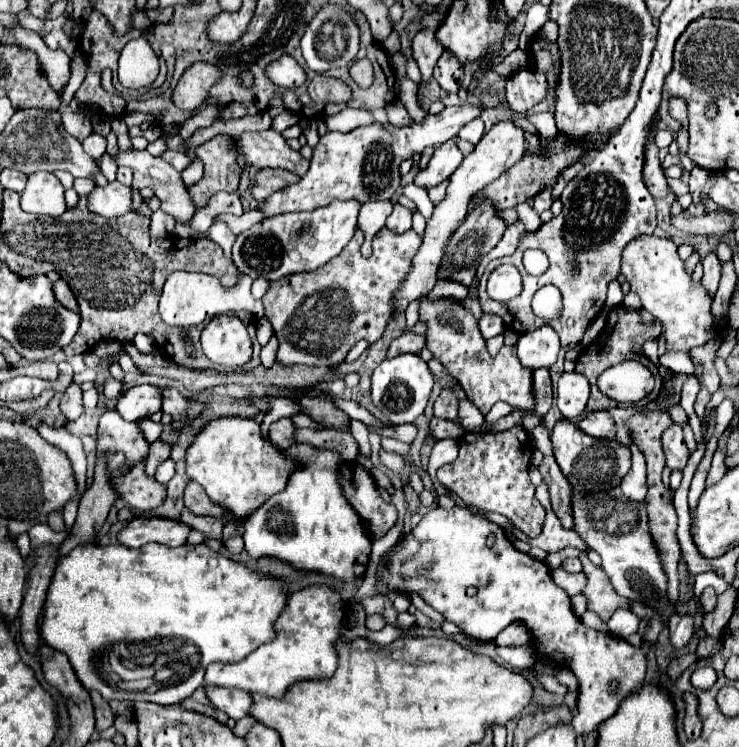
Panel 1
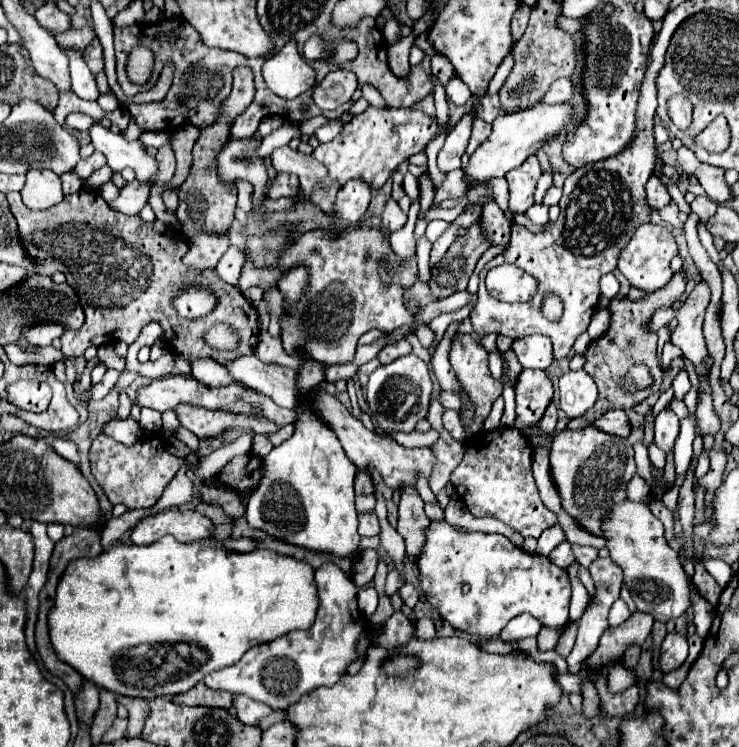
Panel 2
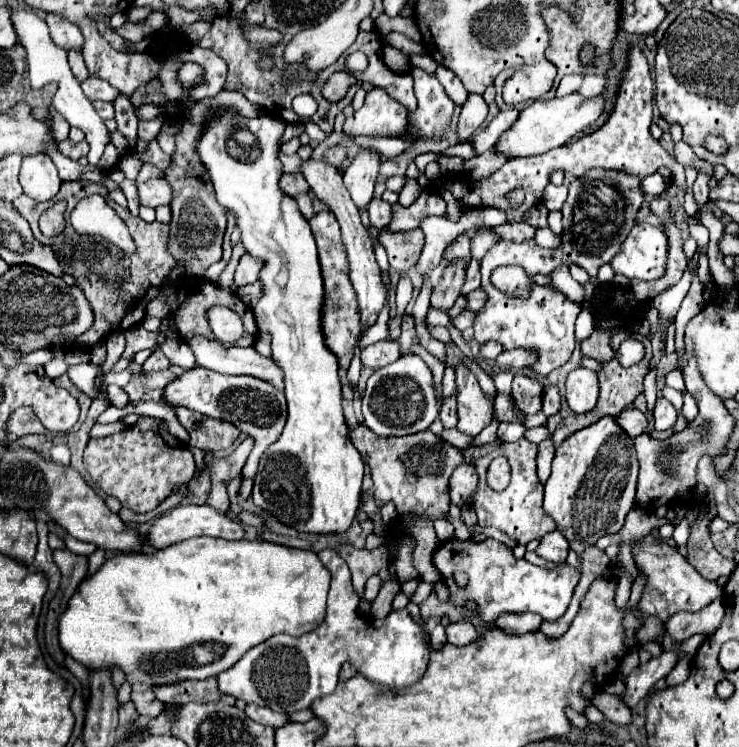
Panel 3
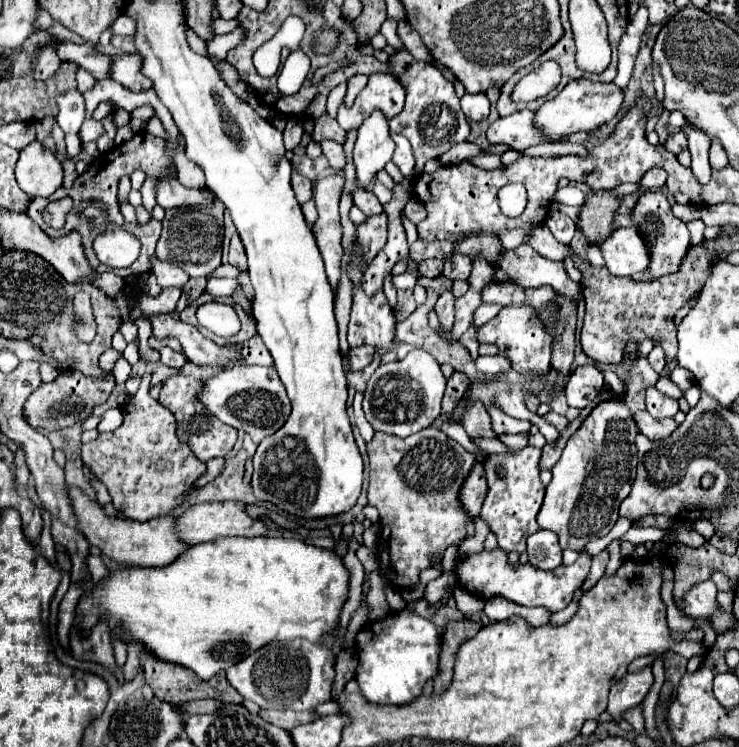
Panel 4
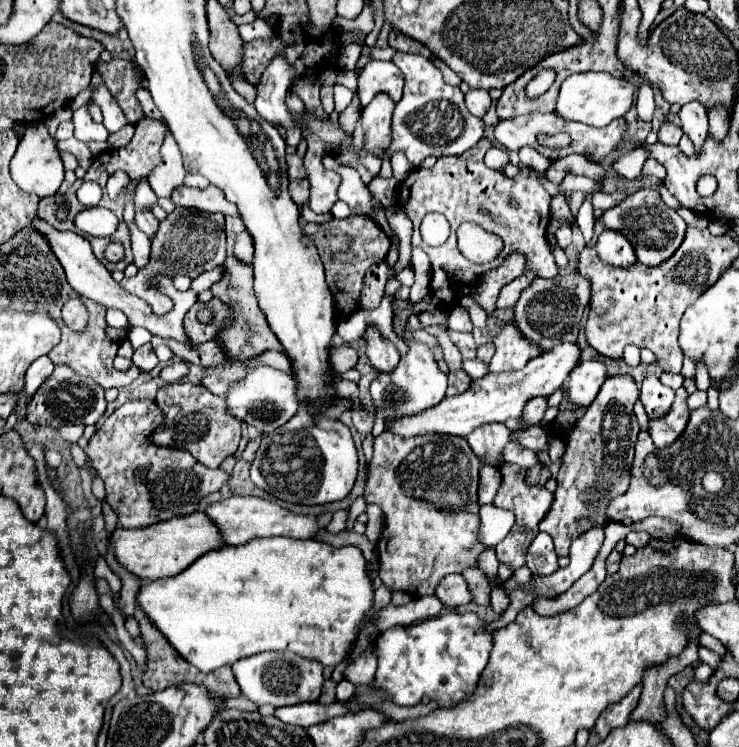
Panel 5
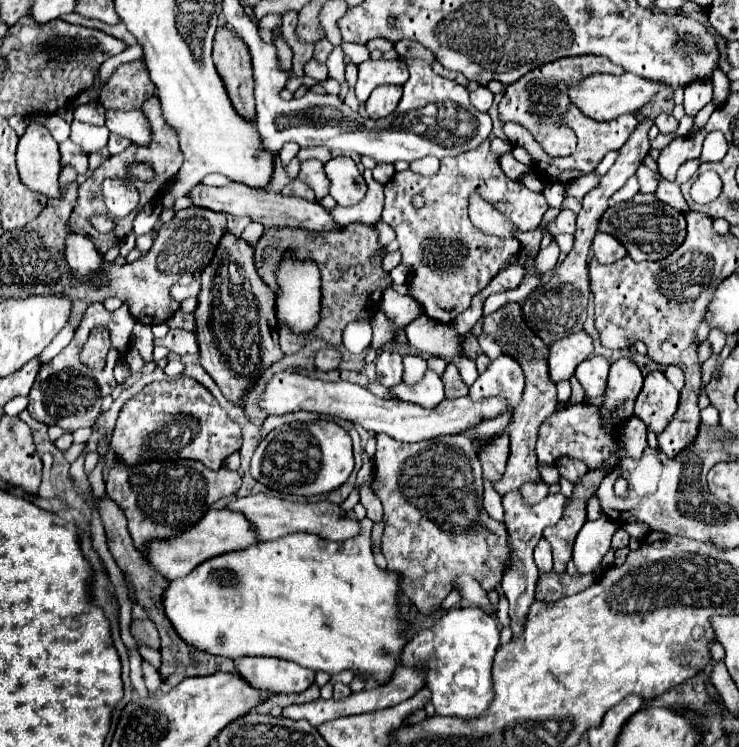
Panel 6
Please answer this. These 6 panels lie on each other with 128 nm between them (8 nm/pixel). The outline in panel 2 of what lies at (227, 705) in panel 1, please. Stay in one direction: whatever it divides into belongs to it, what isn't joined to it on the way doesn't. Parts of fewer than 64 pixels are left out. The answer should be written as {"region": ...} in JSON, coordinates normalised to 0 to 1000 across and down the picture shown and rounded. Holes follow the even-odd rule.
{"region":[[[319,932],[317,945],[322,950],[322,961],[330,964],[330,969],[349,969],[368,953],[368,948],[360,942],[346,942],[346,937],[336,937],[336,932]]]}

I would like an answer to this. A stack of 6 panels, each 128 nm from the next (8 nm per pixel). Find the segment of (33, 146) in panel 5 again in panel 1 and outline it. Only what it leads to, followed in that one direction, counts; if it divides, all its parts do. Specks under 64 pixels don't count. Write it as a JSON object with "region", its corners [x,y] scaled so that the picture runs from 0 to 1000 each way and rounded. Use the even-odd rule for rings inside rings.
{"region":[[[46,230],[30,257],[30,281],[43,286],[81,289],[89,284],[87,249],[68,230]]]}

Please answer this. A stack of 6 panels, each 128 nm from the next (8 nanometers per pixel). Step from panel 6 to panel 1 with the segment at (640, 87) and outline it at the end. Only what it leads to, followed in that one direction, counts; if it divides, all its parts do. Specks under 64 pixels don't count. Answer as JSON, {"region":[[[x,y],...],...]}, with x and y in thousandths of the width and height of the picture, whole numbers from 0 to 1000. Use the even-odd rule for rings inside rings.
{"region":[[[674,161],[663,171],[663,177],[658,177],[655,185],[644,193],[641,203],[628,209],[628,217],[622,220],[622,225],[609,236],[604,265],[587,278],[587,286],[585,286],[585,292],[576,303],[571,329],[558,348],[558,364],[555,364],[549,380],[544,380],[544,391],[536,394],[536,402],[533,402],[536,415],[549,415],[555,402],[560,402],[571,394],[579,394],[587,386],[590,364],[593,364],[593,356],[595,356],[595,348],[598,348],[601,329],[609,321],[609,316],[614,313],[614,308],[625,300],[625,295],[633,284],[633,268],[644,257],[650,257],[650,252],[660,249],[666,241],[671,241],[687,225],[693,225],[698,217],[704,217],[709,206],[712,206],[712,177],[709,177],[709,171],[698,169],[693,161]]]}

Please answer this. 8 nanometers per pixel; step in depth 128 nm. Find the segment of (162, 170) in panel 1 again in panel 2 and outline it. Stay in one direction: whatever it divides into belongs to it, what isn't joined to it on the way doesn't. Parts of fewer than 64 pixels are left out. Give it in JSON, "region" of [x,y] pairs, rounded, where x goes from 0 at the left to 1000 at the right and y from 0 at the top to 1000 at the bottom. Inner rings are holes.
{"region":[[[124,166],[119,177],[127,201],[143,206],[146,222],[154,230],[165,230],[171,222],[176,222],[184,230],[184,241],[206,241],[206,236],[211,233],[211,214],[200,209],[187,190],[173,190],[165,179],[154,179],[149,171],[141,171],[138,166]]]}

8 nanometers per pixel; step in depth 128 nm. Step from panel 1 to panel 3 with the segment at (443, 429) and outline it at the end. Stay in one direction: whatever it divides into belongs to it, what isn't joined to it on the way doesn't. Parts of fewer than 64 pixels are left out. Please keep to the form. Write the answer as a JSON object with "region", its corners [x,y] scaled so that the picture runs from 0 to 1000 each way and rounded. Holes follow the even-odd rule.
{"region":[[[609,530],[609,533],[601,533],[598,538],[598,546],[595,546],[595,562],[601,568],[601,573],[617,573],[617,530]]]}

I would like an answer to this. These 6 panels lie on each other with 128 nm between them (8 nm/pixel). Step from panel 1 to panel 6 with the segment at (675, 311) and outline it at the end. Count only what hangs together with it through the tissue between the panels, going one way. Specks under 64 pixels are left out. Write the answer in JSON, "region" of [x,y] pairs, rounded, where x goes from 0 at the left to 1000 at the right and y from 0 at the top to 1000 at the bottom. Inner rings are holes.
{"region":[[[809,311],[801,321],[801,337],[804,337],[804,345],[812,351],[812,353],[828,353],[839,345],[847,343],[847,332],[825,313],[815,313]]]}

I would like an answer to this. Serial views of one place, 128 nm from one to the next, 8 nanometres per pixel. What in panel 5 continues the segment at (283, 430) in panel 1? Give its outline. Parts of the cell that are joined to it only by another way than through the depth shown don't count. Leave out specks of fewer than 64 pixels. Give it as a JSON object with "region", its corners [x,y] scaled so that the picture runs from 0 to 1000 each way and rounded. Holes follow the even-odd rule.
{"region":[[[254,509],[222,514],[214,519],[208,538],[222,554],[222,565],[203,581],[200,589],[222,600],[244,600],[257,605],[279,627],[295,627],[309,610],[317,610],[325,592],[327,562],[306,549],[303,535],[290,530],[273,514],[260,514]]]}

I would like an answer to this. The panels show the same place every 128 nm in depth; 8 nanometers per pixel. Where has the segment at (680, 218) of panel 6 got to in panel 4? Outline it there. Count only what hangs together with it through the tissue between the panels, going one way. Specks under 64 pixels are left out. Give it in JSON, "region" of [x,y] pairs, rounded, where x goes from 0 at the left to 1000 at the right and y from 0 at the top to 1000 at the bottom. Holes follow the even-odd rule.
{"region":[[[874,254],[866,260],[863,265],[863,273],[855,278],[855,303],[863,303],[863,311],[869,316],[869,321],[874,324],[874,332],[880,337],[880,364],[885,369],[874,371],[871,365],[861,365],[853,369],[857,375],[888,375],[904,364],[912,364],[915,356],[920,356],[920,348],[926,345],[926,337],[931,335],[934,329],[934,311],[928,305],[928,297],[917,295],[909,281],[907,281],[907,270],[901,265],[901,260],[890,257],[890,254]]]}

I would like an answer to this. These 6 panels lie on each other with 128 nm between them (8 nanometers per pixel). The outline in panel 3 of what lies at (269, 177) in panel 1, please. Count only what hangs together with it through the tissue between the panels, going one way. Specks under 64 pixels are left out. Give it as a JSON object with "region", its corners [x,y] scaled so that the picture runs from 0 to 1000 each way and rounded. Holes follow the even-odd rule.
{"region":[[[384,233],[379,238],[382,244],[382,254],[390,260],[390,262],[403,262],[403,260],[414,260],[419,254],[414,238],[409,233]]]}

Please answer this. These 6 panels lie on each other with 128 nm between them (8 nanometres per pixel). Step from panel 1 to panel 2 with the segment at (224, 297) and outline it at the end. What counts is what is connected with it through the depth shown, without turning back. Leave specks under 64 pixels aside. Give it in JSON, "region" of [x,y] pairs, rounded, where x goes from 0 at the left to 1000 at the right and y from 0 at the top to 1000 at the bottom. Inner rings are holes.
{"region":[[[310,329],[303,337],[303,343],[298,345],[298,351],[292,353],[292,364],[303,378],[321,384],[327,353],[332,351],[332,341],[326,339],[319,329]],[[252,386],[249,394],[235,402],[235,410],[246,426],[260,426],[265,418],[273,418],[273,423],[281,420],[290,412],[290,404],[290,394],[279,386]]]}

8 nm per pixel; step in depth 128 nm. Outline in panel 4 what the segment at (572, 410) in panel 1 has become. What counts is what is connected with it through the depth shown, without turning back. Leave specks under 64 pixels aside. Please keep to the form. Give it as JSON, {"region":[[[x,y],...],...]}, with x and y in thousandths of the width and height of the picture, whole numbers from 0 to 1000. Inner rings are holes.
{"region":[[[801,487],[782,490],[771,501],[769,514],[763,519],[769,544],[774,544],[774,546],[793,546],[812,527],[815,517],[817,517],[817,503],[815,503],[812,493],[806,493]]]}

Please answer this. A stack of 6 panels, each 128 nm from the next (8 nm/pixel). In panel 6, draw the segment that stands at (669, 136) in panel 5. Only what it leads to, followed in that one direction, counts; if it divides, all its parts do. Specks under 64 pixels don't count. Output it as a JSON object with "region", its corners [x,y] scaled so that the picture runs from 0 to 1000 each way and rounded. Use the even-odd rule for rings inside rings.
{"region":[[[893,153],[888,161],[888,169],[893,171],[893,177],[912,177],[917,171],[917,161],[909,153]]]}

